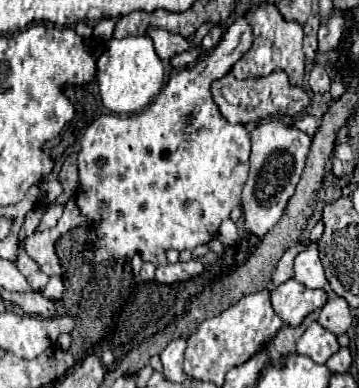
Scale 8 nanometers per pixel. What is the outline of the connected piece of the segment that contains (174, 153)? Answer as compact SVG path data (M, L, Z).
M238 18L226 32L226 36L220 40L220 44L208 52L202 60L198 60L198 64L194 64L192 68L186 68L182 72L178 72L176 76L170 78L170 82L164 86L164 90L154 98L154 102L150 106L144 108L144 112L140 114L130 114L130 116L118 116L118 114L106 114L96 118L88 128L86 134L82 138L82 148L78 154L78 170L80 170L80 188L76 192L76 202L80 206L80 210L94 222L96 230L98 230L98 242L94 244L92 250L84 252L84 260L88 262L102 262L108 260L110 256L114 258L132 258L134 254L140 254L144 262L152 262L154 266L166 264L166 250L168 248L176 248L176 250L194 250L198 244L208 244L210 240L214 240L214 236L218 234L218 226L222 224L222 220L226 220L230 216L230 210L240 204L240 192L242 186L246 182L248 176L248 158L250 158L250 136L248 130L242 124L230 124L222 112L218 110L218 104L214 102L212 94L210 94L210 84L216 78L222 78L230 72L230 68L234 66L234 62L250 48L252 44L252 30L246 24L244 18Z

